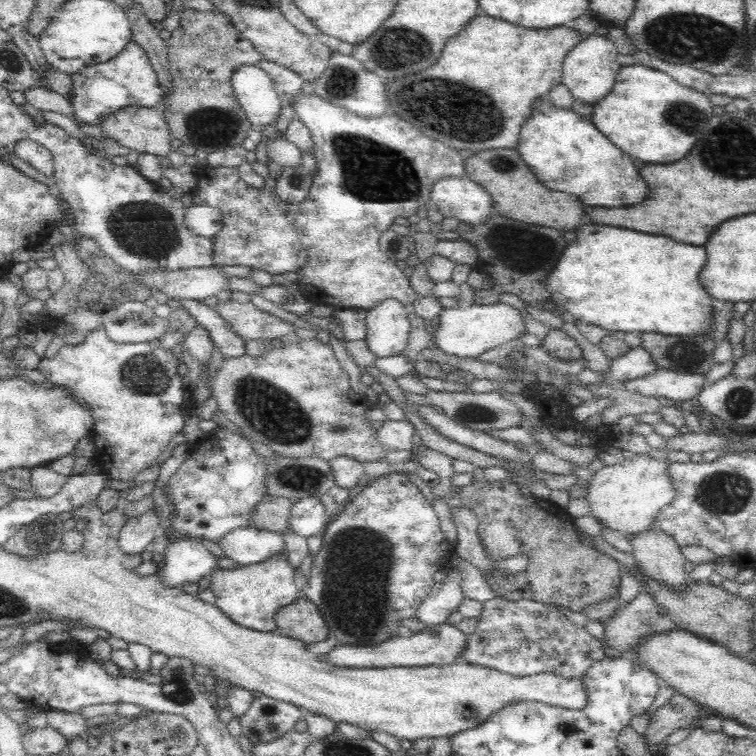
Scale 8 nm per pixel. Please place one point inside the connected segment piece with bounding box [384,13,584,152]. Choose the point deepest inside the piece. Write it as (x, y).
(476, 97)

